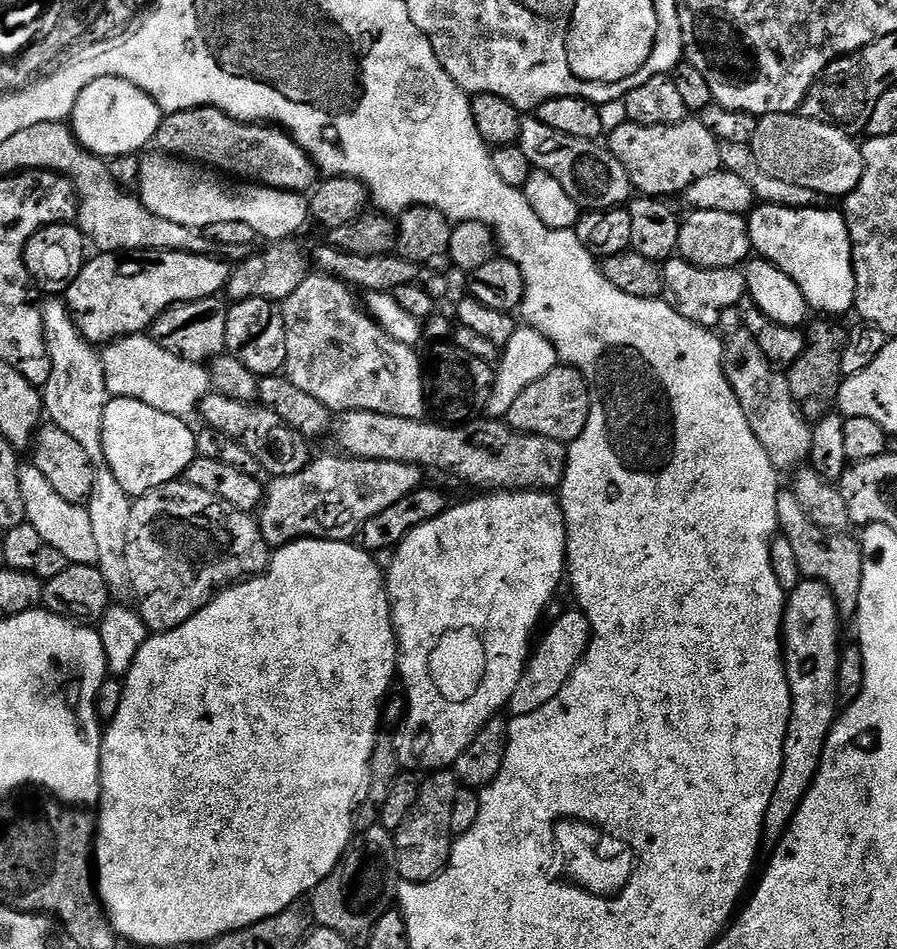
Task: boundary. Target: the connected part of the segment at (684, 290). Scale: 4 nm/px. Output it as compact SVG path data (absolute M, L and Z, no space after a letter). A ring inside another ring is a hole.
M679 258L663 261L664 295L663 299L690 322L712 330L723 318L724 312L739 305L745 299L748 287L740 268L699 268Z

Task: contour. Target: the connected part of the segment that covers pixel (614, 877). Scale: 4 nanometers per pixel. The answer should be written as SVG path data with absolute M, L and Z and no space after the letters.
M556 816L552 820L552 838L550 858L534 858L534 864L542 864L538 870L540 880L546 884L562 884L570 890L584 890L584 892L604 892L604 894L616 894L622 890L626 878L620 878L628 866L624 862L608 862L600 856L600 846L604 846L604 834L612 832L602 822L584 818L584 816Z

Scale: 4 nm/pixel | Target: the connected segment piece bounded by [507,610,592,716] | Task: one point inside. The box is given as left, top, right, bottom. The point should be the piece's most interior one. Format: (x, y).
(550, 665)

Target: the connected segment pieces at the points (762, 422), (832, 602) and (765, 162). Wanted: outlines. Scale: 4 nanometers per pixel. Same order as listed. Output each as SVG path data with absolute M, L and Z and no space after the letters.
M737 327L737 332L725 335L723 341L726 378L740 400L742 414L746 414L750 430L754 430L754 438L758 438L758 442L762 442L762 450L770 454L770 462L777 473L791 473L807 465L810 458L812 424L801 414L800 407L794 402L787 375L777 365L768 361L762 346L754 342L754 334L750 334L744 327Z
M801 579L784 601L784 669L793 698L800 696L833 696L838 692L840 665L840 623L842 617L834 594L822 582Z
M784 113L759 117L749 147L762 169L776 179L784 180L790 186L806 186L806 190L814 190L825 198L832 198L832 196L843 198L856 189L864 173L860 144L852 140L855 139L849 133L832 124L823 124L803 114Z

